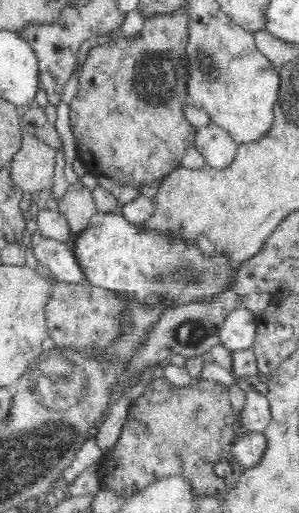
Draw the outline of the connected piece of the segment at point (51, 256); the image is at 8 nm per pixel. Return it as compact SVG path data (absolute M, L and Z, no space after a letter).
M43 237L32 250L37 263L47 265L58 281L71 284L88 283L71 243Z

